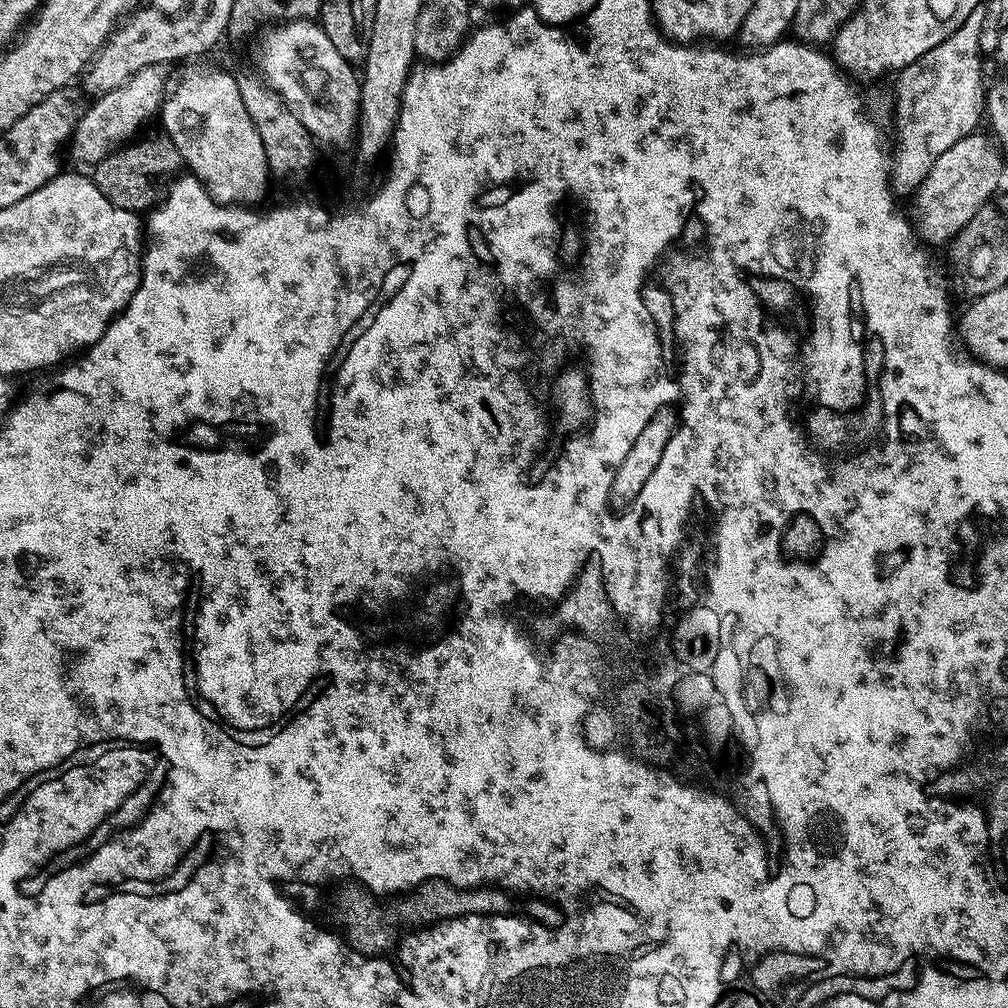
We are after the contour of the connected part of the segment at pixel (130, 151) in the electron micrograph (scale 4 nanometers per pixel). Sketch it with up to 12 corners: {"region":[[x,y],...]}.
{"region":[[163,132],[111,151],[92,177],[112,206],[142,214],[185,163]]}

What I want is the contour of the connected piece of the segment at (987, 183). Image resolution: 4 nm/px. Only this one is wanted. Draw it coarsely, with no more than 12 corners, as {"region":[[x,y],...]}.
{"region":[[977,130],[916,189],[921,241],[947,245],[997,195],[1005,157]]}

